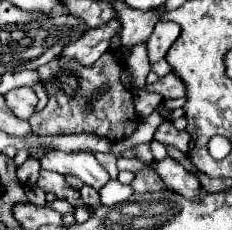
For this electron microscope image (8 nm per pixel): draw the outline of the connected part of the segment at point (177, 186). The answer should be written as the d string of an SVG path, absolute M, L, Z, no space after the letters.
M165 157L163 161L155 163L155 171L161 175L161 179L171 187L171 191L183 195L189 201L197 201L201 195L199 179L191 175L181 163L177 163L171 157Z

